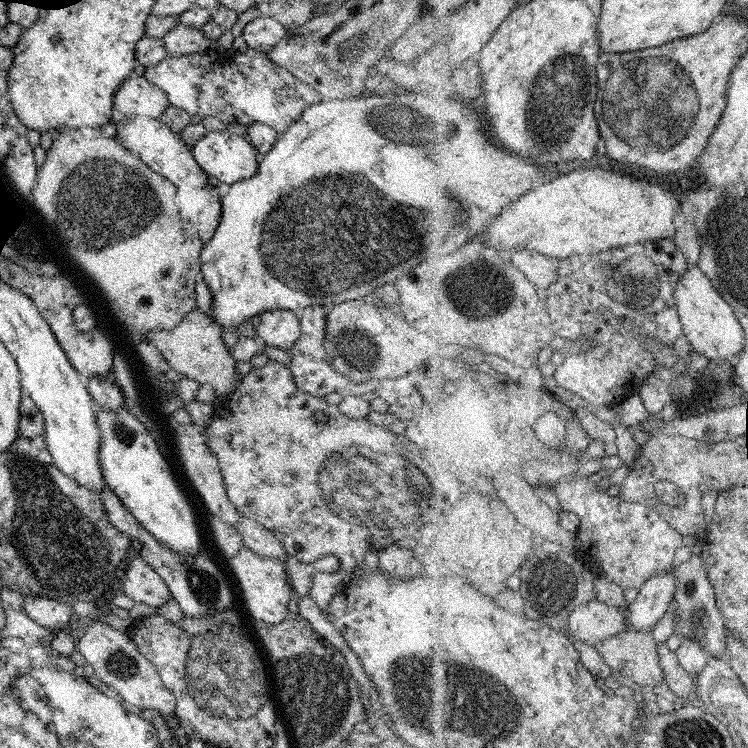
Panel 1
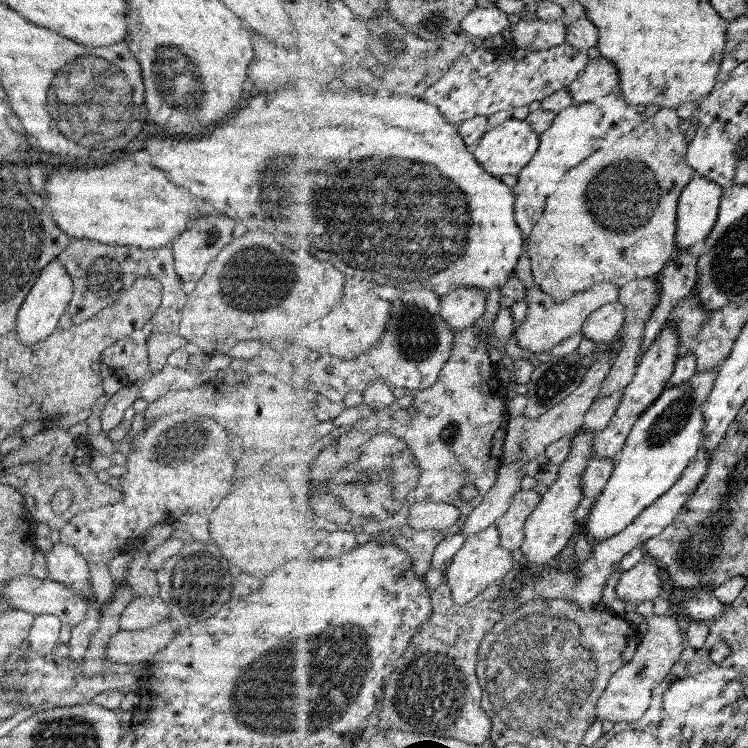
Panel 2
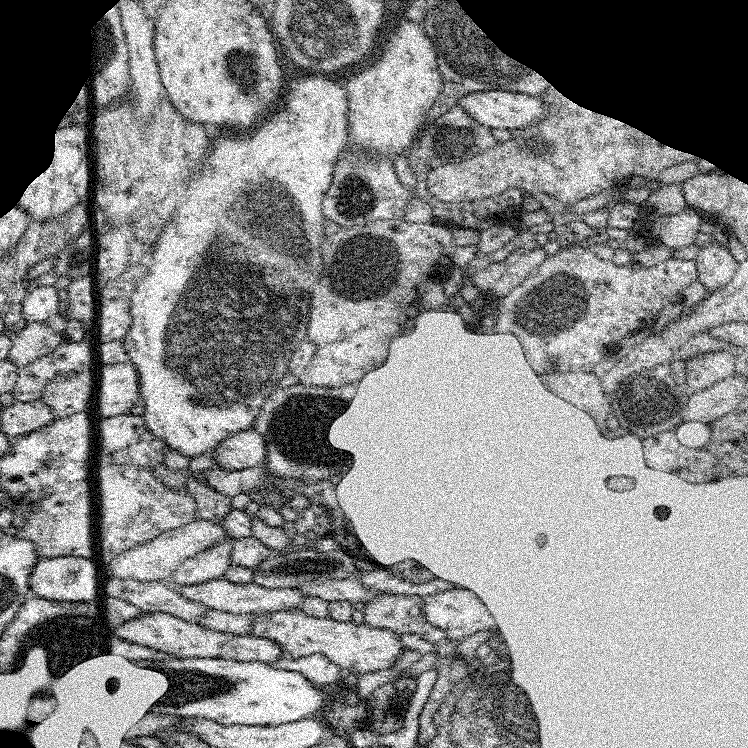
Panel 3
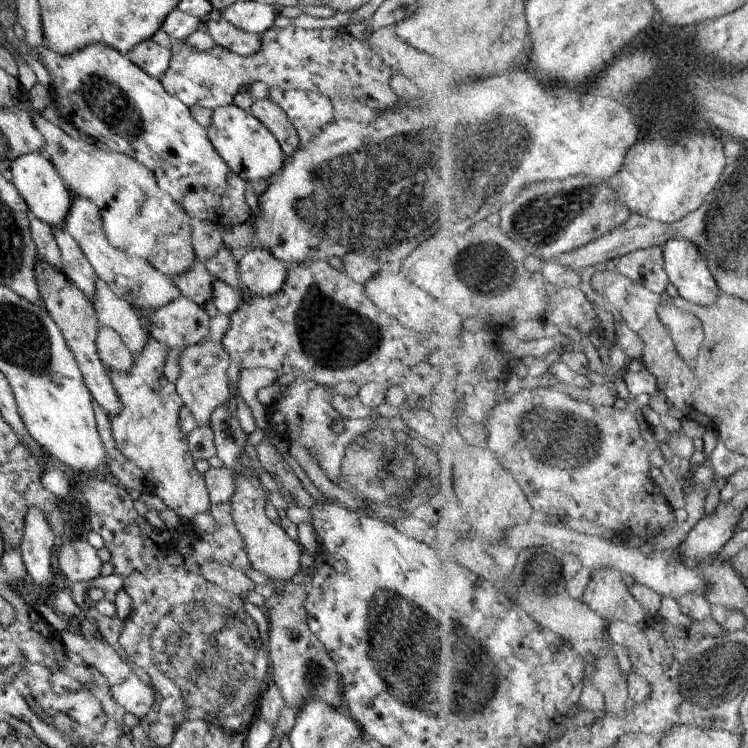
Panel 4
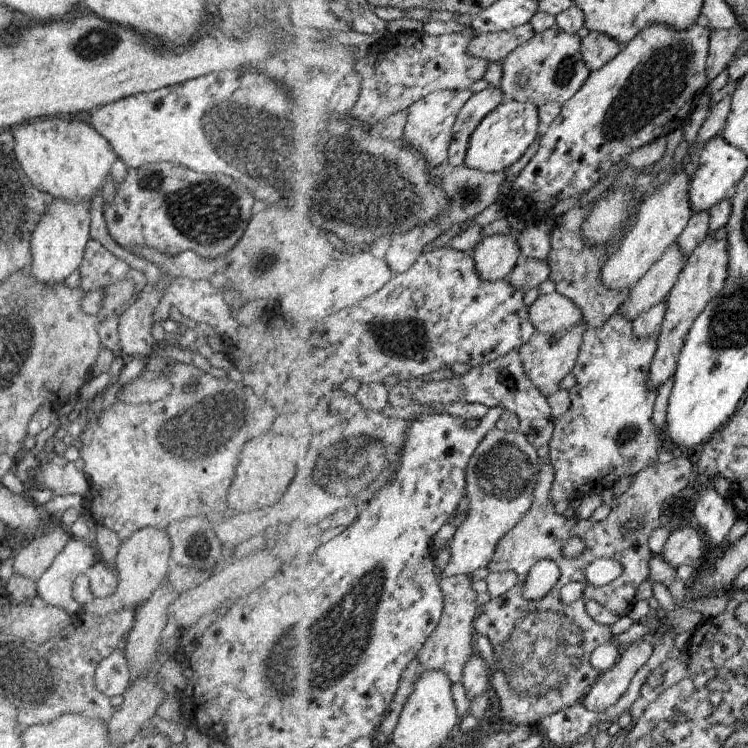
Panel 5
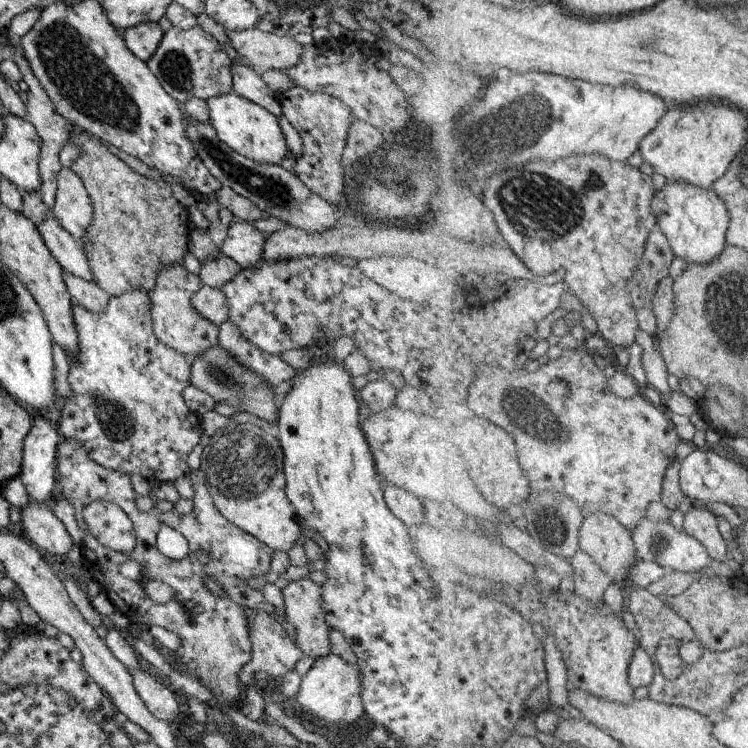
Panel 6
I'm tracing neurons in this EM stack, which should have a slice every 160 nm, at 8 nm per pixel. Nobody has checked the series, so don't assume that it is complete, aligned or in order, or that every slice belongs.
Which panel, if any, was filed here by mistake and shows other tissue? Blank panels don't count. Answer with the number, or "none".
none

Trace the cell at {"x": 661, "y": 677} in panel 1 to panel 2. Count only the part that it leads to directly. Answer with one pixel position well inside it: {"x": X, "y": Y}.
{"x": 126, "y": 648}

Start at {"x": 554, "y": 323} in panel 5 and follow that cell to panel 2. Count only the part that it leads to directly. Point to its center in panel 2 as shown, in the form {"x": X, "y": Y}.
{"x": 604, "y": 326}

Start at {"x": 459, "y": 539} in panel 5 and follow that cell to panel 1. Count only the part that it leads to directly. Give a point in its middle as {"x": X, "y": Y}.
{"x": 258, "y": 584}

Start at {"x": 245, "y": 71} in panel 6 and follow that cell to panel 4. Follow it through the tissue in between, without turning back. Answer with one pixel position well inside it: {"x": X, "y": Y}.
{"x": 278, "y": 125}

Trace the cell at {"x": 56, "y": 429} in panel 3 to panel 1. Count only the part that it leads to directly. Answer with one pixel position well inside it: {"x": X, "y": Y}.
{"x": 162, "y": 150}

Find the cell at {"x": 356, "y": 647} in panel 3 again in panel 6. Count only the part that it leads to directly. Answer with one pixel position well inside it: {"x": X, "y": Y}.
{"x": 126, "y": 407}

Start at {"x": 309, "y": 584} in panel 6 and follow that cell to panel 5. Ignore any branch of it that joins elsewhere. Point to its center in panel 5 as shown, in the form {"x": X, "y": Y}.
{"x": 450, "y": 646}

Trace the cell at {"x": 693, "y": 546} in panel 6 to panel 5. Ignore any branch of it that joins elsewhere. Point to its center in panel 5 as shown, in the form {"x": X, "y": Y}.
{"x": 54, "y": 587}

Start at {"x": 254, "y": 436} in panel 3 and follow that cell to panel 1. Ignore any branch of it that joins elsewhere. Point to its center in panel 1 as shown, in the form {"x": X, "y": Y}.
{"x": 280, "y": 329}

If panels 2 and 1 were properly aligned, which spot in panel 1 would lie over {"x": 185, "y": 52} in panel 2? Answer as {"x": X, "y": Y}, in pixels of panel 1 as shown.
{"x": 557, "y": 54}

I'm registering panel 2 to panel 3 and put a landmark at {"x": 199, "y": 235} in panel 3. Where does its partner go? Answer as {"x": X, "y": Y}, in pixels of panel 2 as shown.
{"x": 326, "y": 126}

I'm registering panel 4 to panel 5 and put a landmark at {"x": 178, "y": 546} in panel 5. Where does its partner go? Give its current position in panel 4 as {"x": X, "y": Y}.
{"x": 569, "y": 546}

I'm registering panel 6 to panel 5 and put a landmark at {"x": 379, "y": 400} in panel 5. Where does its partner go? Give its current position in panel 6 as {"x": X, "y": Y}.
{"x": 368, "y": 400}

